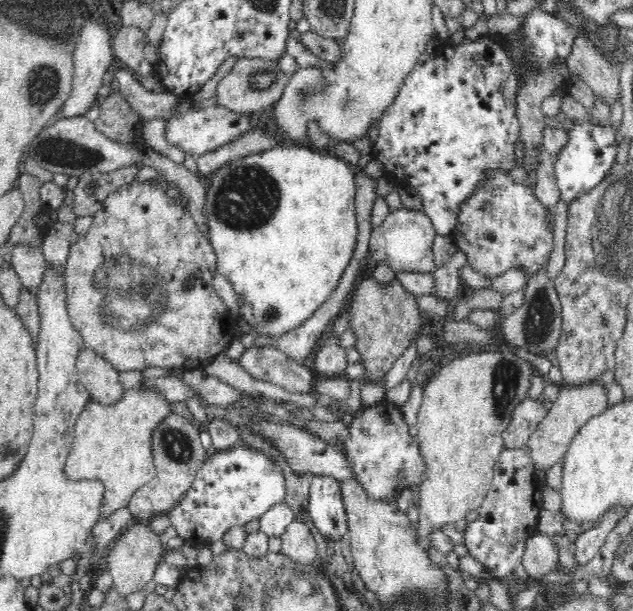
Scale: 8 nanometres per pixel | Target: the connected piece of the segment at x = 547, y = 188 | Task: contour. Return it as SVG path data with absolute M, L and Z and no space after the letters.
M542 147L538 149L538 171L536 171L536 183L533 186L533 193L547 205L547 209L551 209L554 213L554 207L561 201L560 190L556 186L556 176L554 175L554 159Z

